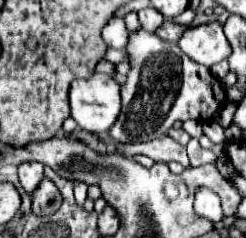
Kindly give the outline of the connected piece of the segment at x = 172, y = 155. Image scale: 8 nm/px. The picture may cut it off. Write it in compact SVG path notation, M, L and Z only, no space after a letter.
M162 136L150 142L136 144L118 144L118 152L126 156L144 154L154 162L180 162L184 168L190 168L190 160L186 148L174 141L170 136Z

